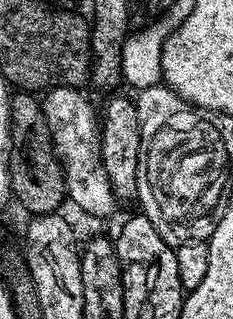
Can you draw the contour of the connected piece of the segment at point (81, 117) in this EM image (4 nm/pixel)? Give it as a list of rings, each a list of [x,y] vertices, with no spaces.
[[[54,87],[43,95],[42,105],[46,124],[50,124],[54,153],[60,158],[64,169],[64,189],[69,203],[85,210],[92,218],[104,218],[112,210],[114,195],[106,176],[104,161],[100,155],[100,130],[98,110],[77,87]]]

